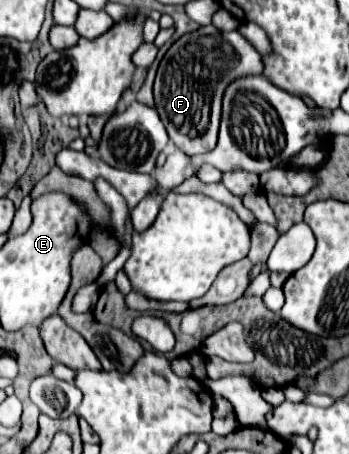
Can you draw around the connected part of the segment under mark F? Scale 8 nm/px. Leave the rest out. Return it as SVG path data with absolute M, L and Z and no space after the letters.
M212 24L198 28L196 32L184 34L178 38L170 50L166 52L164 60L158 66L156 80L154 80L154 102L160 120L164 122L170 140L184 152L184 154L204 154L216 146L218 140L218 124L222 112L222 96L228 82L236 78L244 78L248 74L262 74L262 58L256 48L240 34L240 32L222 32Z

